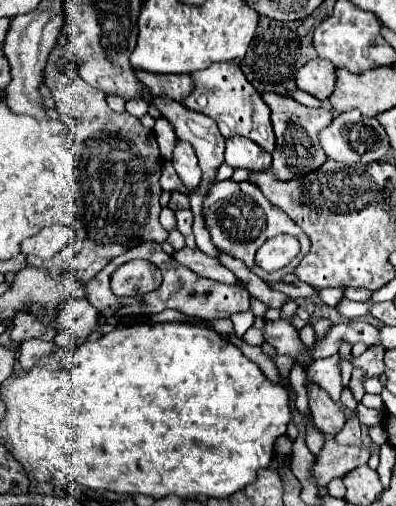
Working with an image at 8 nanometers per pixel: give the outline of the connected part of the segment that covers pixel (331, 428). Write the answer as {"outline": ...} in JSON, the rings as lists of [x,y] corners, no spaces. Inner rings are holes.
{"outline":[[[306,382],[306,386],[308,386],[308,398],[310,398],[310,412],[316,428],[324,430],[324,434],[336,436],[346,424],[344,410],[338,404],[334,404],[332,398],[322,388],[310,382]]]}

